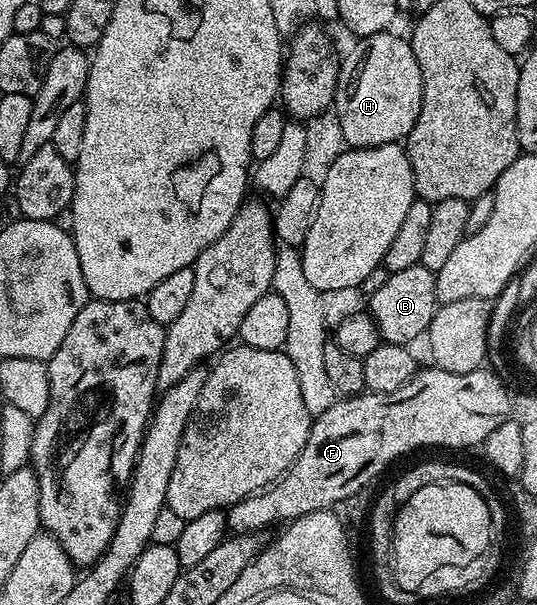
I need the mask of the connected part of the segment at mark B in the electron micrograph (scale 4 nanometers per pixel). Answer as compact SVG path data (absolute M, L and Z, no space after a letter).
M414 264L407 267L405 270L397 270L390 273L385 286L381 286L374 294L369 297L370 316L375 319L375 325L379 331L380 341L389 344L401 344L404 346L410 345L410 340L415 340L424 335L428 326L431 324L432 318L435 317L437 301L435 299L435 273L430 272L424 264Z

